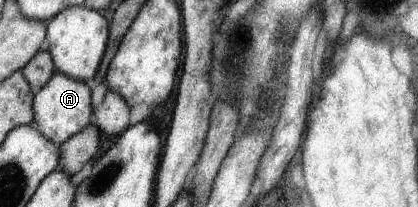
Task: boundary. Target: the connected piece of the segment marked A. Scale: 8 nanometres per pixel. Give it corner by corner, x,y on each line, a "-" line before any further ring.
56,70
51,80
41,89
35,90
34,95
35,118
33,124
45,134
45,137
52,139
60,146
90,124
92,102
90,102
90,88
86,81
72,78
70,75

